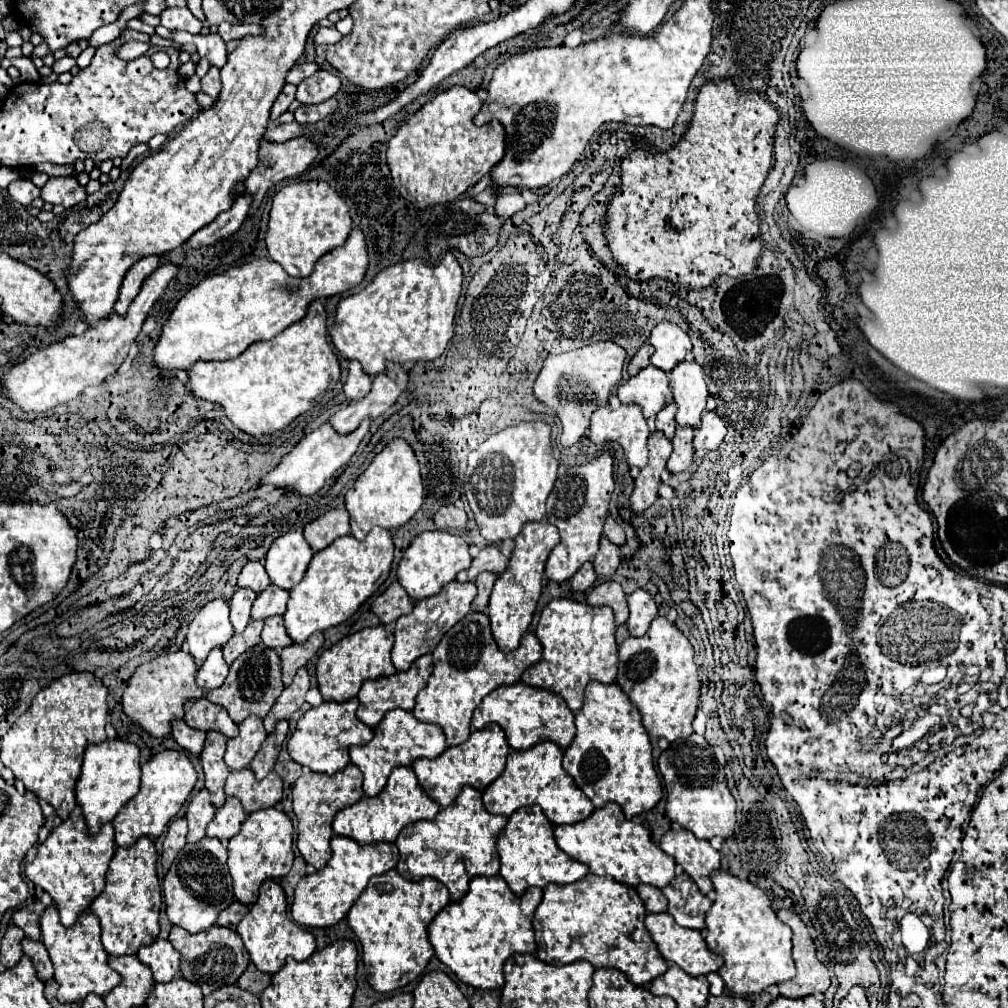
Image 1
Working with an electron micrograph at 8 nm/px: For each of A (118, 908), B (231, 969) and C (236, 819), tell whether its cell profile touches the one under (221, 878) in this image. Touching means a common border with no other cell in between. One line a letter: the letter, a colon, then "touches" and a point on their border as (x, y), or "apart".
A: touches (162, 890)
B: touches (192, 932)
C: touches (217, 838)

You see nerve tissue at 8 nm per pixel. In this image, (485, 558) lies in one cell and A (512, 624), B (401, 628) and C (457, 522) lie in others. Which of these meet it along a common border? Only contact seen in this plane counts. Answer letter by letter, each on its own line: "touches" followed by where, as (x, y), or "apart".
A: touches (505, 568)
B: touches (464, 581)
C: apart

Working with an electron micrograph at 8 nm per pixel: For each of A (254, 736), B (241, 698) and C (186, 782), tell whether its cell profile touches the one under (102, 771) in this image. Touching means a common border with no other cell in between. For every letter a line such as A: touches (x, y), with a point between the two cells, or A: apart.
A: apart
B: apart
C: touches (132, 796)

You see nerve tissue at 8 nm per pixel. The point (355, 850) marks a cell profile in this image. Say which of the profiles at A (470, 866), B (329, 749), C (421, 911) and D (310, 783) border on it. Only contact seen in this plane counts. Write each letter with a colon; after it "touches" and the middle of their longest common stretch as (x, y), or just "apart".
A: touches (399, 854)
B: apart
C: touches (365, 888)
D: touches (331, 854)

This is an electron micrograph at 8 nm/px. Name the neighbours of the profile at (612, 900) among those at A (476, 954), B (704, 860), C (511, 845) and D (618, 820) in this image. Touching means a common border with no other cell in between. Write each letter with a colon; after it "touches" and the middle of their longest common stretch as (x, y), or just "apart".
A: touches (532, 922)
B: apart
C: touches (567, 883)
D: touches (612, 878)

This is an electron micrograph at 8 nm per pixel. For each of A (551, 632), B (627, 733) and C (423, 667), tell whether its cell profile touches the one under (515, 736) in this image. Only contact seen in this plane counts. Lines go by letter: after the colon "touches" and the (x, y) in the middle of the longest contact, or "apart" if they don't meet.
A: touches (553, 692)
B: touches (574, 732)
C: apart

